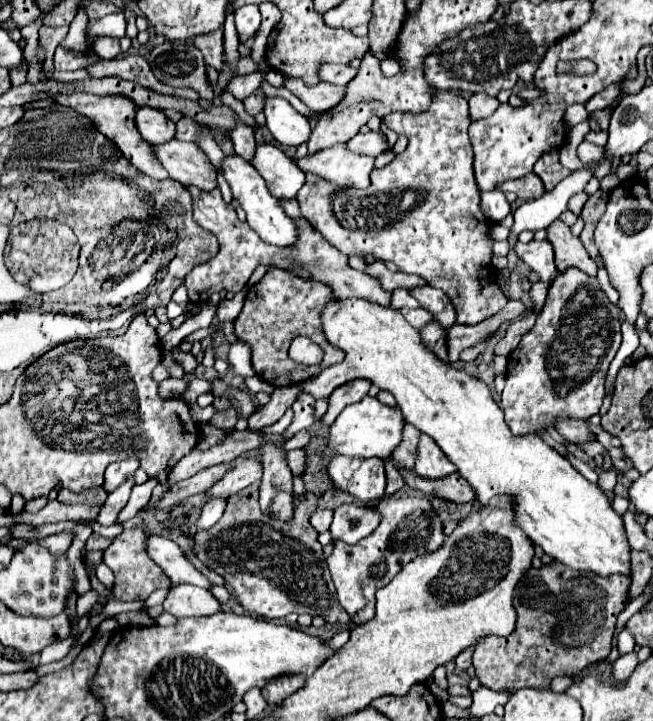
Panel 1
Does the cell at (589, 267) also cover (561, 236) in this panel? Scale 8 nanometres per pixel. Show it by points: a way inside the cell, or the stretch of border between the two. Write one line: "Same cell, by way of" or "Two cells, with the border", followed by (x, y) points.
Same cell, by way of (571, 252)

